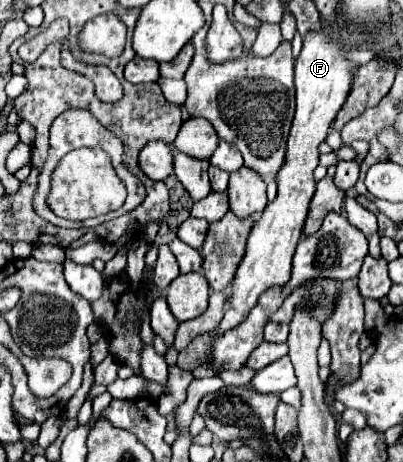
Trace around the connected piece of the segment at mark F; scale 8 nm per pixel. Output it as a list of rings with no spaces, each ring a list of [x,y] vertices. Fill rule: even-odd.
[[[326,29],[320,33],[308,33],[304,37],[304,47],[296,59],[296,115],[292,121],[290,137],[288,137],[288,149],[282,169],[278,171],[276,185],[278,195],[272,203],[266,205],[260,219],[254,223],[252,233],[248,237],[246,255],[238,267],[238,273],[234,277],[230,301],[224,309],[224,319],[220,321],[218,329],[226,331],[242,323],[250,309],[256,305],[260,293],[272,285],[284,285],[290,279],[290,267],[292,267],[292,255],[296,251],[300,231],[304,227],[304,219],[308,215],[308,203],[314,195],[316,183],[312,177],[312,171],[318,165],[318,145],[326,139],[328,129],[342,107],[342,103],[348,97],[350,81],[354,63],[344,59],[342,51],[346,49],[344,43],[330,37]]]

